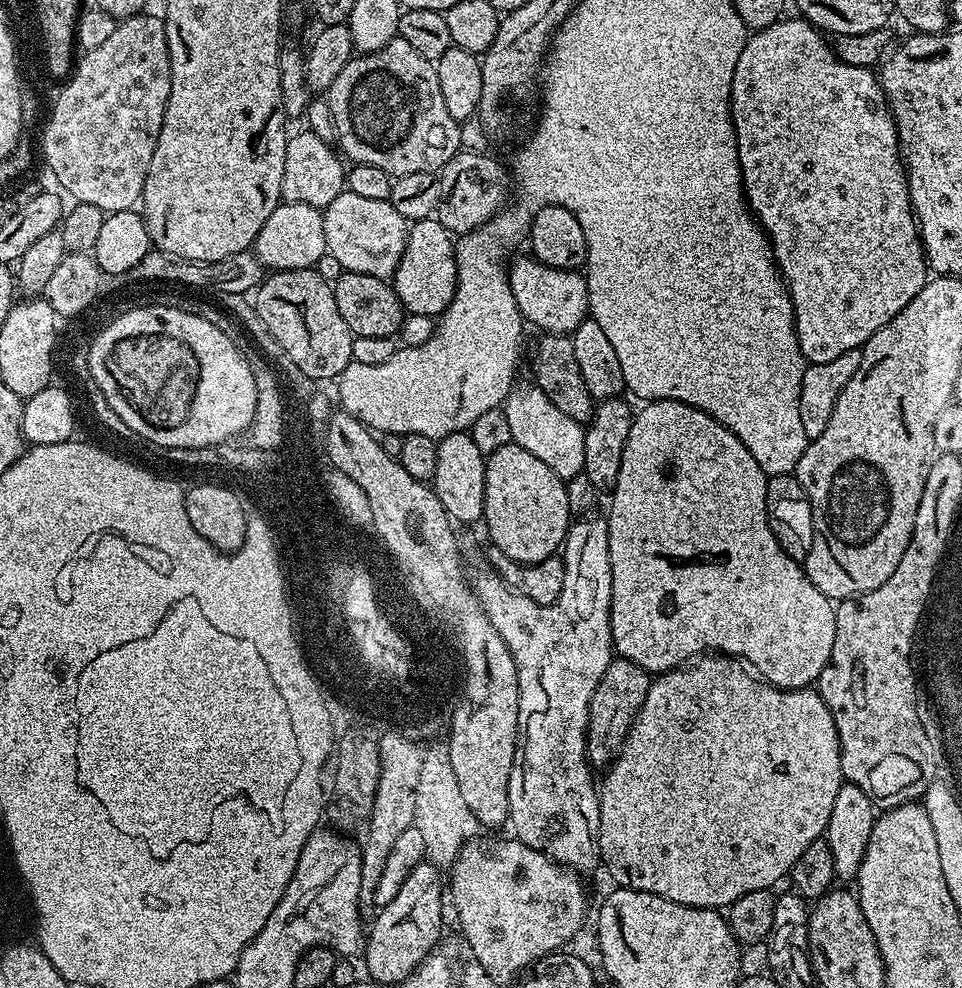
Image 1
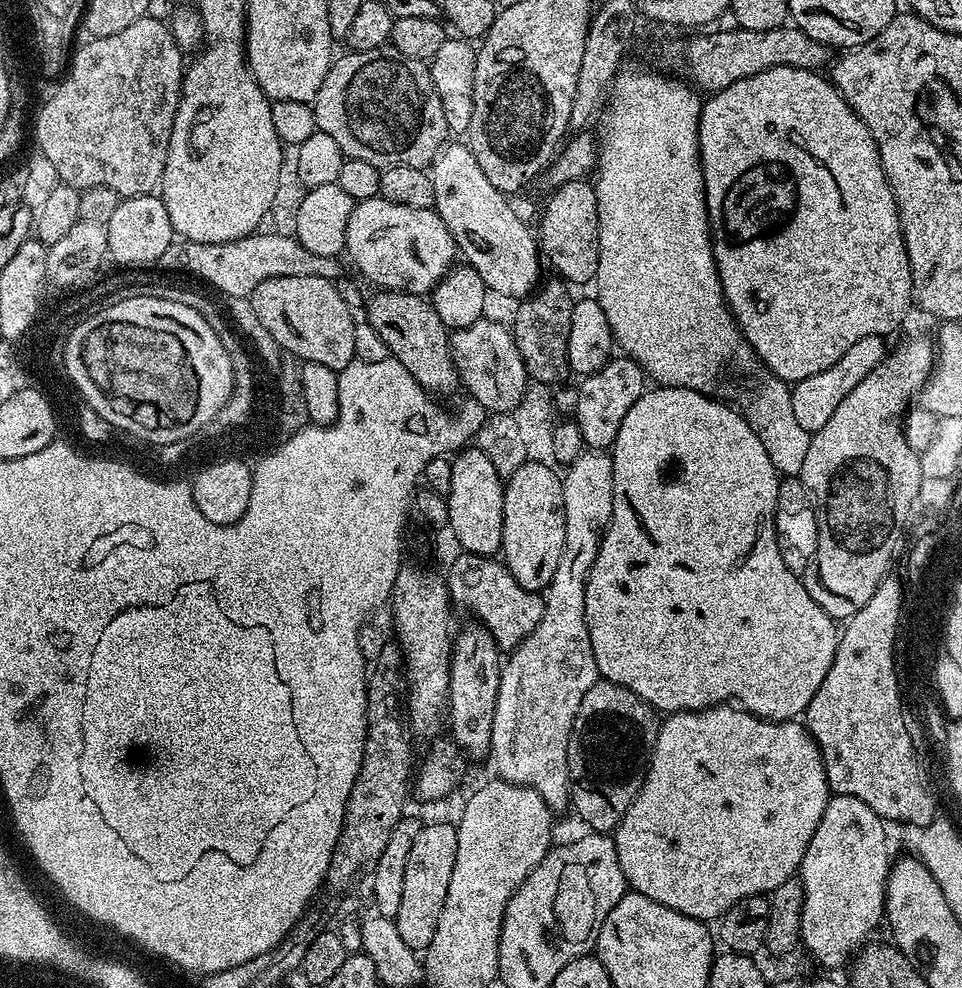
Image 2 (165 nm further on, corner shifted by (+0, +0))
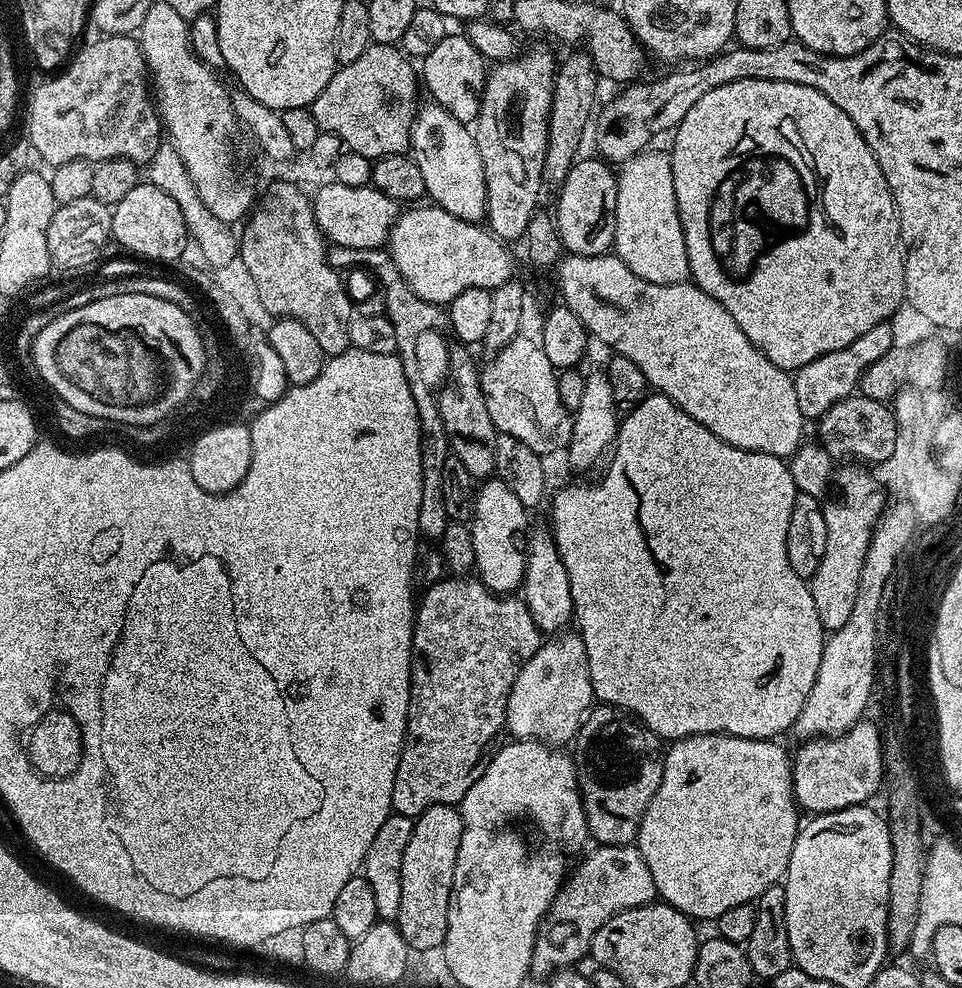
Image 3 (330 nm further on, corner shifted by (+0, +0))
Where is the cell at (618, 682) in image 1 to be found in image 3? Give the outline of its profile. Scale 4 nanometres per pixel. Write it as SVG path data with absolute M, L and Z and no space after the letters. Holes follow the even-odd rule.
M600 704L585 715L580 731L574 741L574 763L576 781L580 784L580 799L584 801L584 813L588 823L588 835L597 845L631 845L635 841L642 818L662 782L664 752L662 741L644 724L629 713L613 708L611 704Z

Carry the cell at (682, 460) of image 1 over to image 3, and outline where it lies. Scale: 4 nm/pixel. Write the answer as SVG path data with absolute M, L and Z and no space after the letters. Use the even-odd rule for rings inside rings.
M648 394L631 410L633 412L620 421L611 453L612 465L600 488L563 486L555 489L553 496L556 497L552 500L550 531L556 539L558 554L562 554L566 574L570 574L574 624L586 646L593 697L600 704L611 704L631 714L664 742L711 732L755 740L780 738L791 729L798 714L802 714L802 706L806 706L806 698L810 698L826 639L811 587L794 574L790 558L786 558L786 530L790 530L790 513L794 511L797 494L794 478L790 478L790 470L781 457L742 450L722 442L722 438L710 434L702 422L690 418L690 414L668 396Z

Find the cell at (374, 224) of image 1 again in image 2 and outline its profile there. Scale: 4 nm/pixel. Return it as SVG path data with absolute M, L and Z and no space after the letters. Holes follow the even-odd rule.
M380 195L370 198L369 200L359 201L359 203L353 207L352 213L350 214L350 222L346 226L346 242L344 243L344 247L346 249L346 256L352 259L353 266L356 267L370 283L377 284L375 286L377 289L391 290L393 292L409 292L415 296L424 296L425 294L431 293L432 289L436 287L436 283L444 277L449 268L453 267L454 261L458 256L458 249L454 238L436 211L430 208L426 210L410 210L410 206L398 206L398 202L384 200Z

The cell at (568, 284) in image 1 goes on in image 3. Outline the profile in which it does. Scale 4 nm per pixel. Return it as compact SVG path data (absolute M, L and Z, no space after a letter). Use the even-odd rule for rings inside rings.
M432 102L429 105L429 108L421 107L417 111L410 145L410 155L418 170L422 170L422 182L426 182L427 199L435 207L454 214L454 218L483 221L486 216L486 178L473 129L458 122L454 114L439 104Z

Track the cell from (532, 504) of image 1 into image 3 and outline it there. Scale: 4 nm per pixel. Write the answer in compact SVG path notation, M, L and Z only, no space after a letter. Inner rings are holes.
M547 527L540 528L533 536L531 533L527 537L522 599L530 610L530 618L534 618L541 633L559 634L573 623L570 574L566 574L566 566L562 562L562 554L558 554L556 539L552 537L552 533Z

